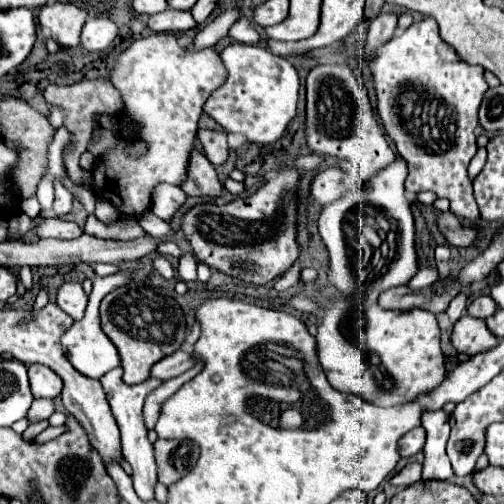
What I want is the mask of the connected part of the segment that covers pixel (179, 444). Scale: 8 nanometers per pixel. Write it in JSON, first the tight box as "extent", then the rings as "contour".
{"extent":[154,441,198,485],"contour":[[[168,441],[154,443],[154,457],[158,465],[158,481],[172,485],[192,471],[198,461],[198,445],[194,441]]]}

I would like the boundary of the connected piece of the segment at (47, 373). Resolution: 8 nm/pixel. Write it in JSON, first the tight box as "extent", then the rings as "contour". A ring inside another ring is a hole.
{"extent":[28,365,62,399],"contour":[[[28,365],[30,389],[34,399],[56,399],[62,391],[62,379],[46,365]]]}

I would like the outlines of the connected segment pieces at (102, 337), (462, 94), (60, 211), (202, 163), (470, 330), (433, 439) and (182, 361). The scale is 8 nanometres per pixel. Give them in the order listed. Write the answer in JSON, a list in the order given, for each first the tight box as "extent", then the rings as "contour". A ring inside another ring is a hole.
[{"extent":[62,263,132,379],"contour":[[[76,263],[72,265],[74,271],[82,271],[88,279],[92,279],[94,283],[94,289],[92,289],[92,295],[88,297],[88,307],[86,307],[86,315],[84,319],[80,321],[74,321],[74,325],[68,329],[68,333],[62,335],[62,347],[66,349],[66,355],[70,359],[70,363],[86,377],[92,377],[92,379],[100,379],[104,373],[108,373],[110,369],[118,367],[120,365],[120,357],[116,353],[116,345],[112,345],[112,341],[108,341],[106,333],[102,333],[102,327],[100,327],[100,317],[98,317],[98,305],[102,301],[102,297],[122,285],[128,285],[132,281],[130,273],[128,271],[120,271],[120,273],[114,273],[114,275],[108,275],[108,277],[100,277],[92,271],[90,265],[86,263]]]},{"extent":[370,17,488,225],"contour":[[[426,17],[422,21],[414,21],[404,33],[396,35],[390,43],[378,49],[374,61],[370,63],[376,95],[378,95],[378,115],[384,123],[386,133],[396,143],[398,155],[408,163],[408,177],[406,177],[406,191],[420,193],[432,191],[438,197],[446,197],[450,201],[450,211],[468,221],[470,225],[478,225],[480,213],[476,201],[472,197],[472,181],[468,177],[468,161],[476,155],[476,135],[474,129],[478,127],[478,107],[488,89],[484,81],[484,69],[476,65],[464,63],[452,47],[444,43],[438,33],[436,21]]]},{"extent":[52,179,72,217],"contour":[[[52,179],[54,183],[54,215],[64,217],[72,209],[72,193],[62,185],[60,179]]]},{"extent":[180,149,222,195],"contour":[[[192,149],[188,159],[188,177],[182,181],[180,189],[186,195],[220,195],[222,183],[216,177],[210,161],[196,149]]]},{"extent":[452,315,500,355],"contour":[[[462,315],[452,329],[452,347],[460,353],[466,355],[474,355],[486,349],[492,349],[500,343],[500,339],[496,335],[490,333],[490,329],[486,327],[484,321],[476,319],[476,317],[468,317]]]},{"extent":[421,410,454,480],"contour":[[[443,410],[425,411],[421,425],[426,429],[426,447],[422,464],[422,480],[448,480],[454,471],[446,455],[446,443],[450,435],[448,415]]]},{"extent":[152,349,194,381],"contour":[[[178,349],[176,353],[172,353],[170,357],[164,357],[162,361],[158,361],[156,365],[152,365],[152,375],[154,379],[160,379],[160,381],[168,381],[172,377],[178,377],[182,375],[184,371],[188,371],[190,367],[194,367],[194,361],[190,357],[190,353]]]}]

